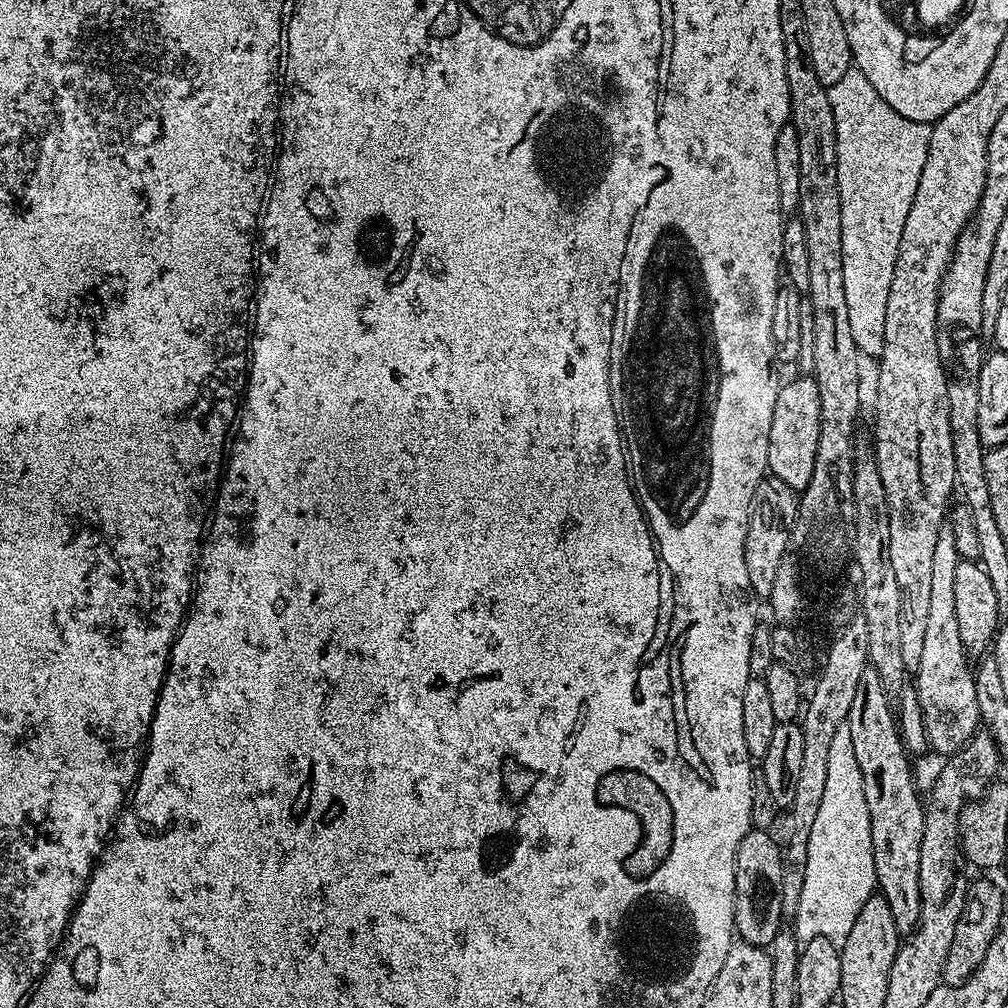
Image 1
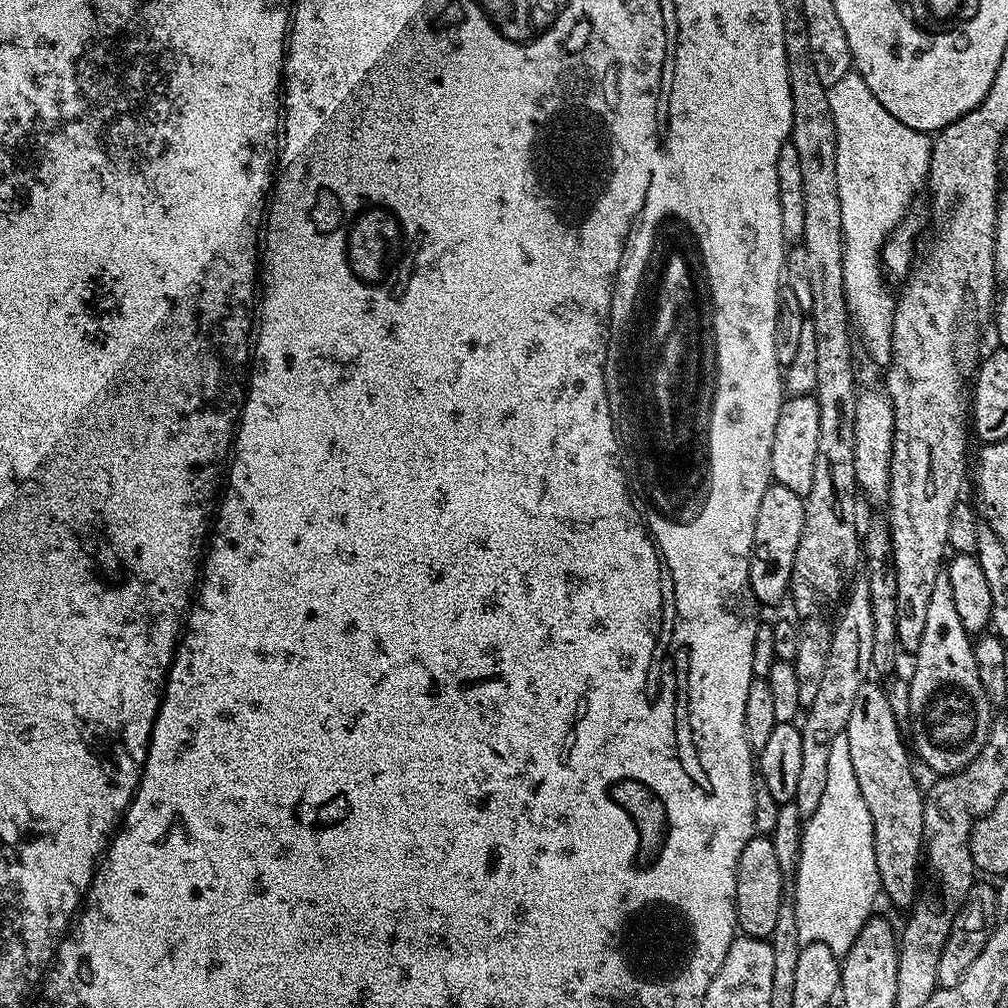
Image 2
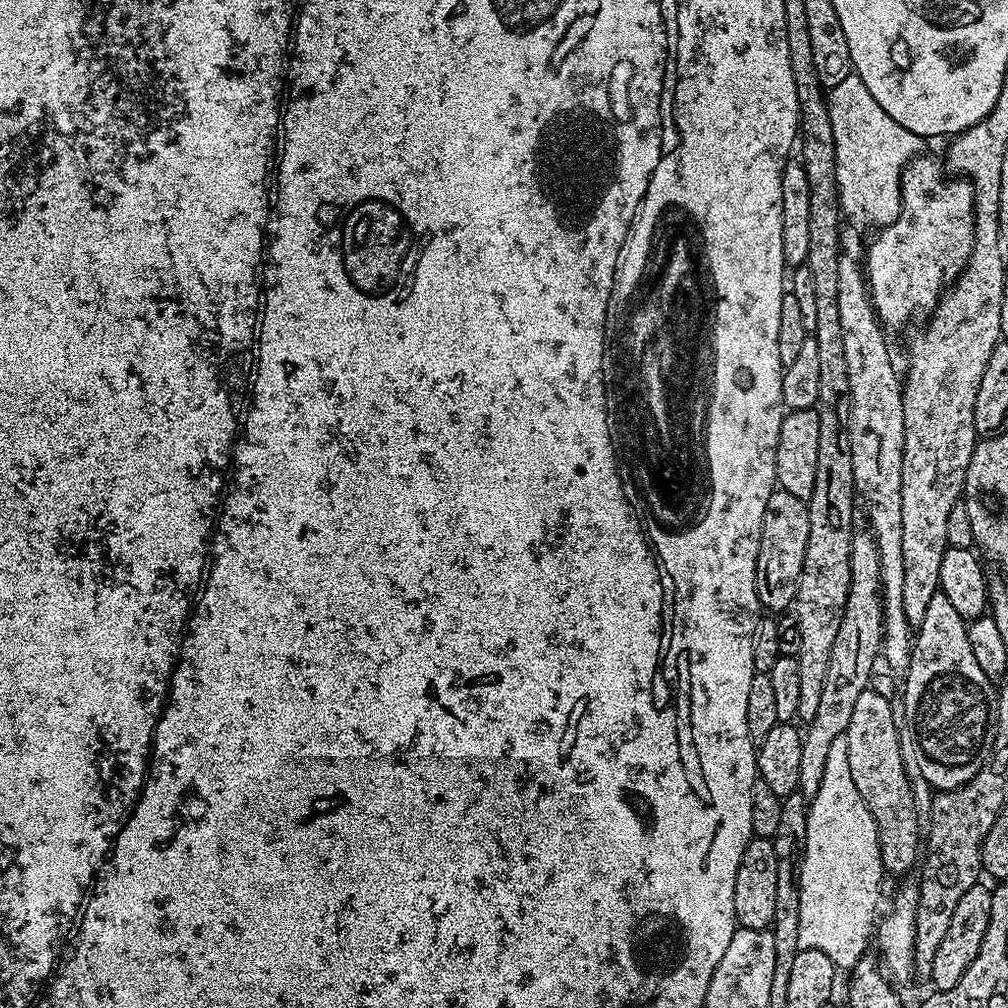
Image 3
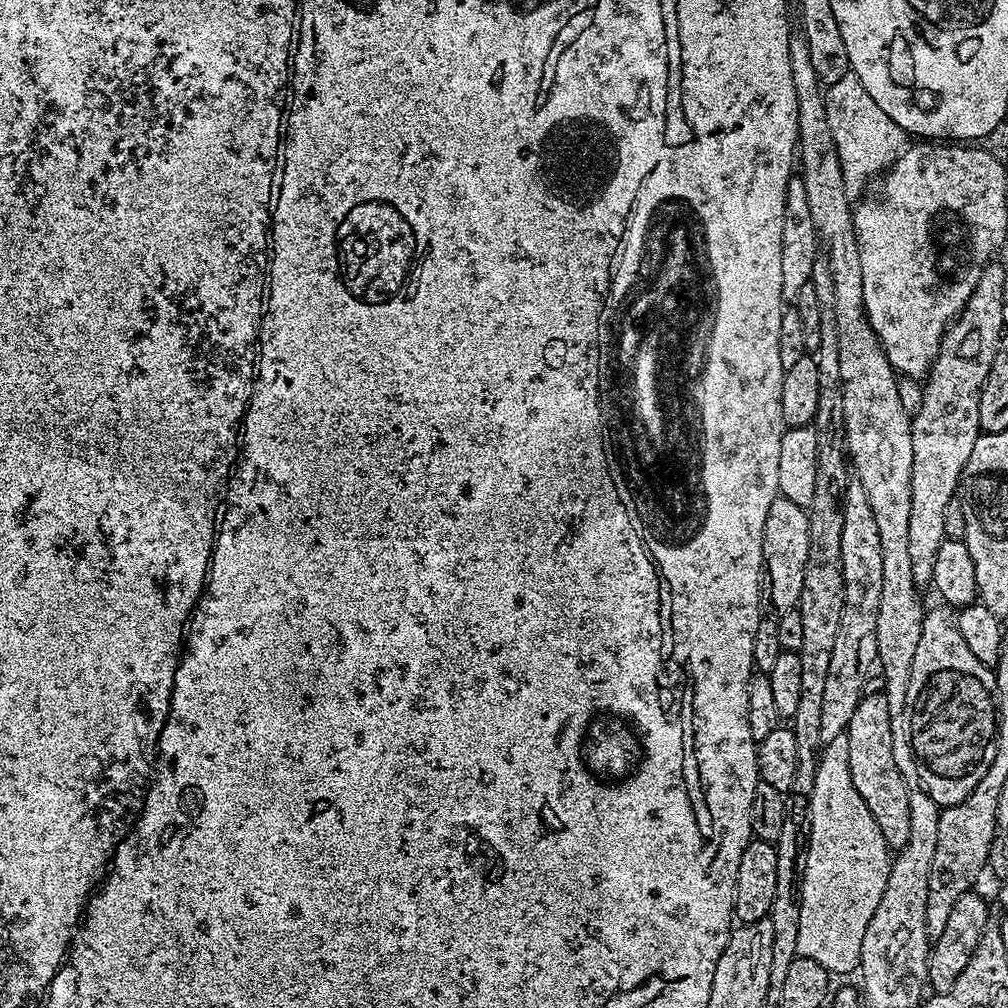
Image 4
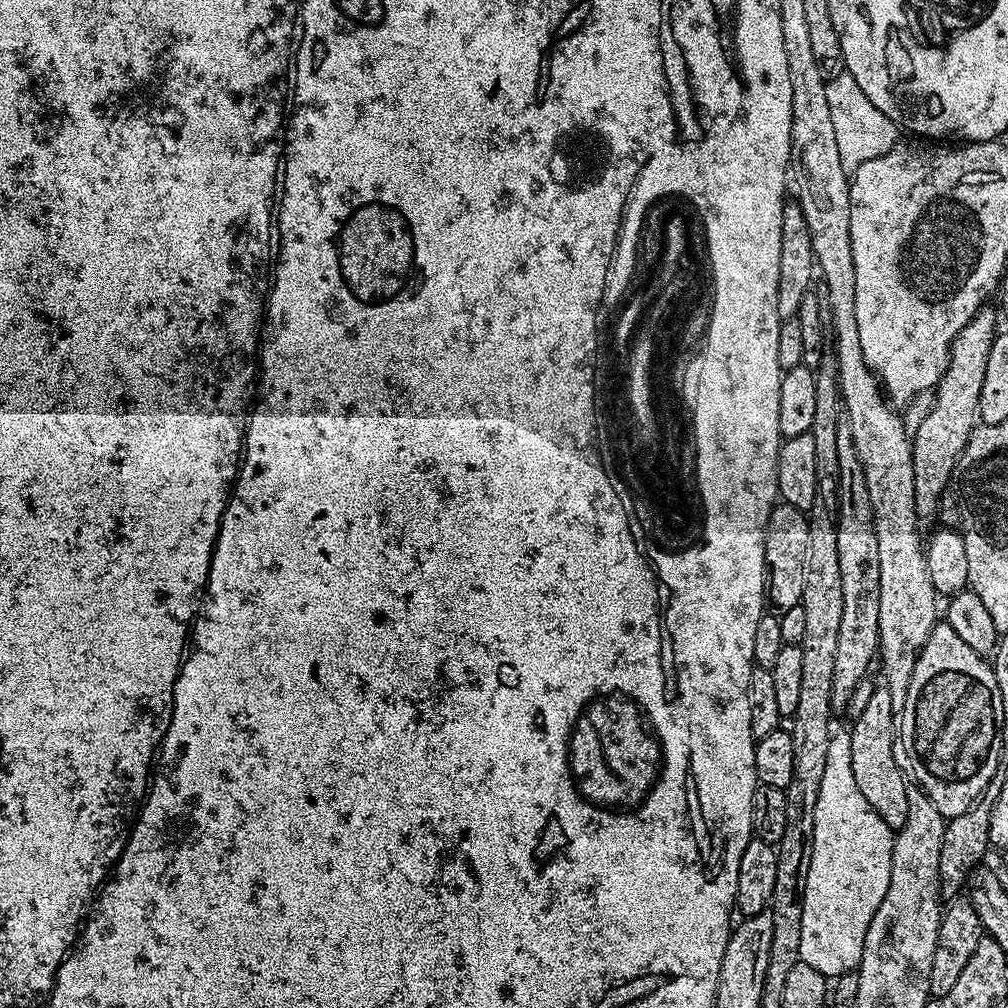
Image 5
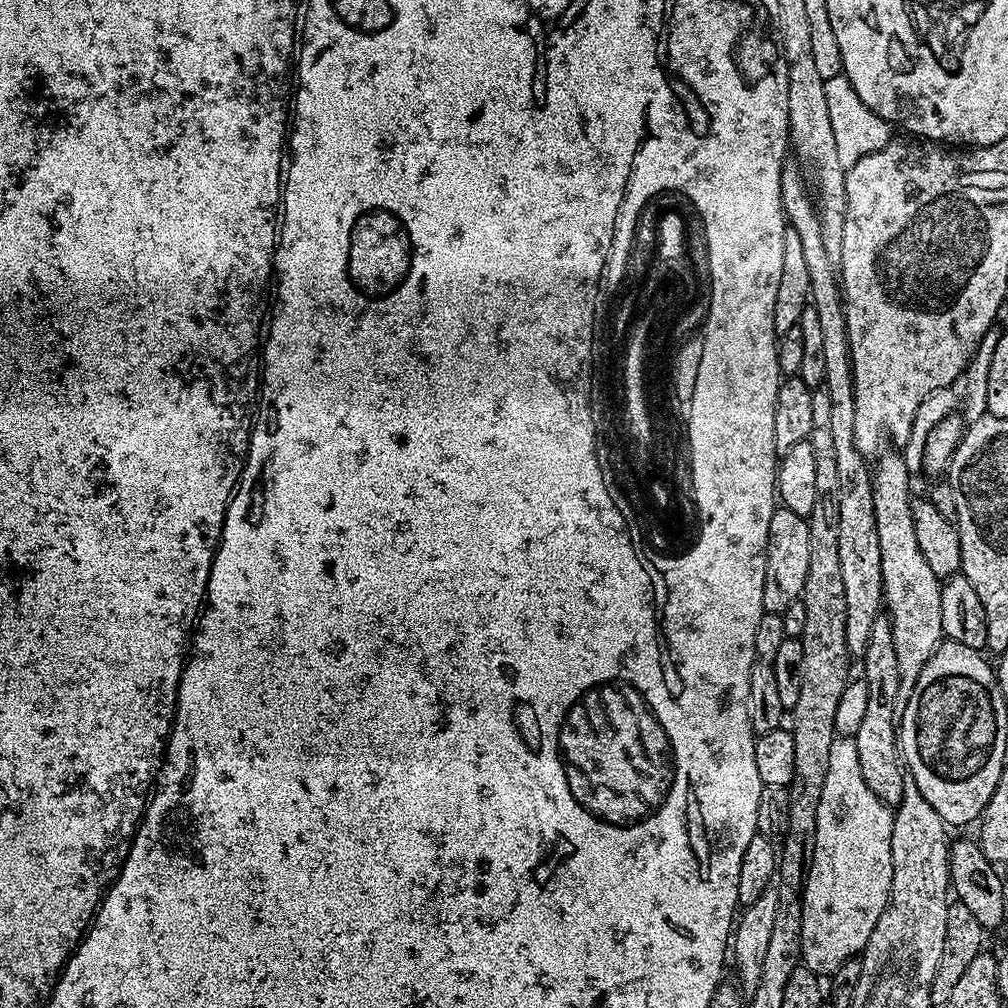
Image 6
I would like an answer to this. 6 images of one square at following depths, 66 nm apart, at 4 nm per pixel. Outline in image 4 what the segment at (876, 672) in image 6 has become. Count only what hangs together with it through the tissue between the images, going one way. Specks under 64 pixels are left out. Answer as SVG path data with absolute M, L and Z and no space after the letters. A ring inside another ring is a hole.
M870 692L858 702L858 710L854 710L854 718L850 718L846 735L850 742L850 778L854 782L854 790L858 790L866 806L870 806L870 814L874 814L874 822L878 822L878 830L882 830L882 838L886 838L889 849L898 850L906 846L906 838L910 838L910 794L908 783L900 772L902 764L896 761L896 740L892 737L892 728L894 722L883 692Z

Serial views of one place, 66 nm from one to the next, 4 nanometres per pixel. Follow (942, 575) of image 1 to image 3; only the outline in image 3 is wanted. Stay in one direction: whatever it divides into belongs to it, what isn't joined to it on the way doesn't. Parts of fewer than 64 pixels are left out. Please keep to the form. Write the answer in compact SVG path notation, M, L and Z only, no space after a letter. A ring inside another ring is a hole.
M939 591L934 598L930 598L926 614L915 629L912 657L902 680L902 698L903 694L906 724L914 744L914 764L922 772L922 778L926 778L936 792L949 792L970 782L992 753L996 737L998 688L993 680L982 674L982 666L978 666L974 653L970 651L968 626L962 614L958 614L958 610L954 610L954 605L946 599L946 594Z

